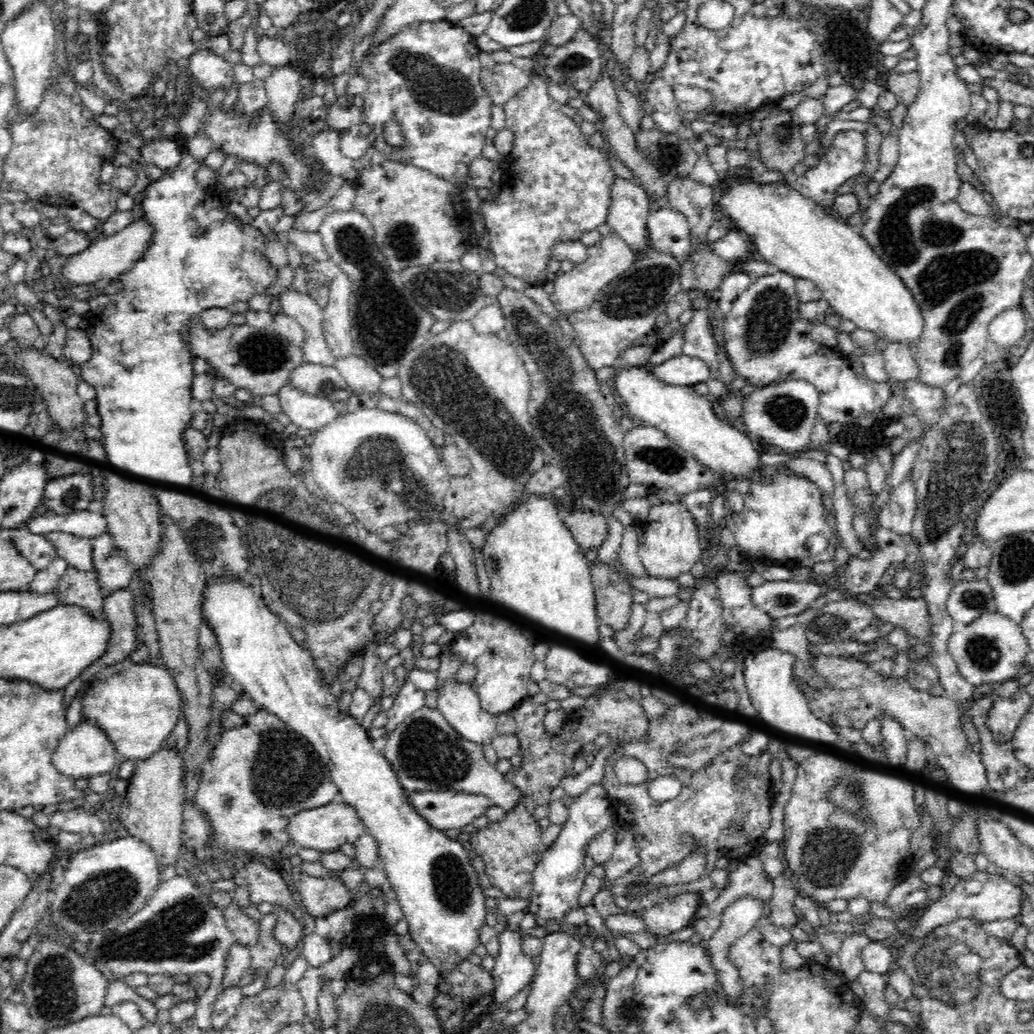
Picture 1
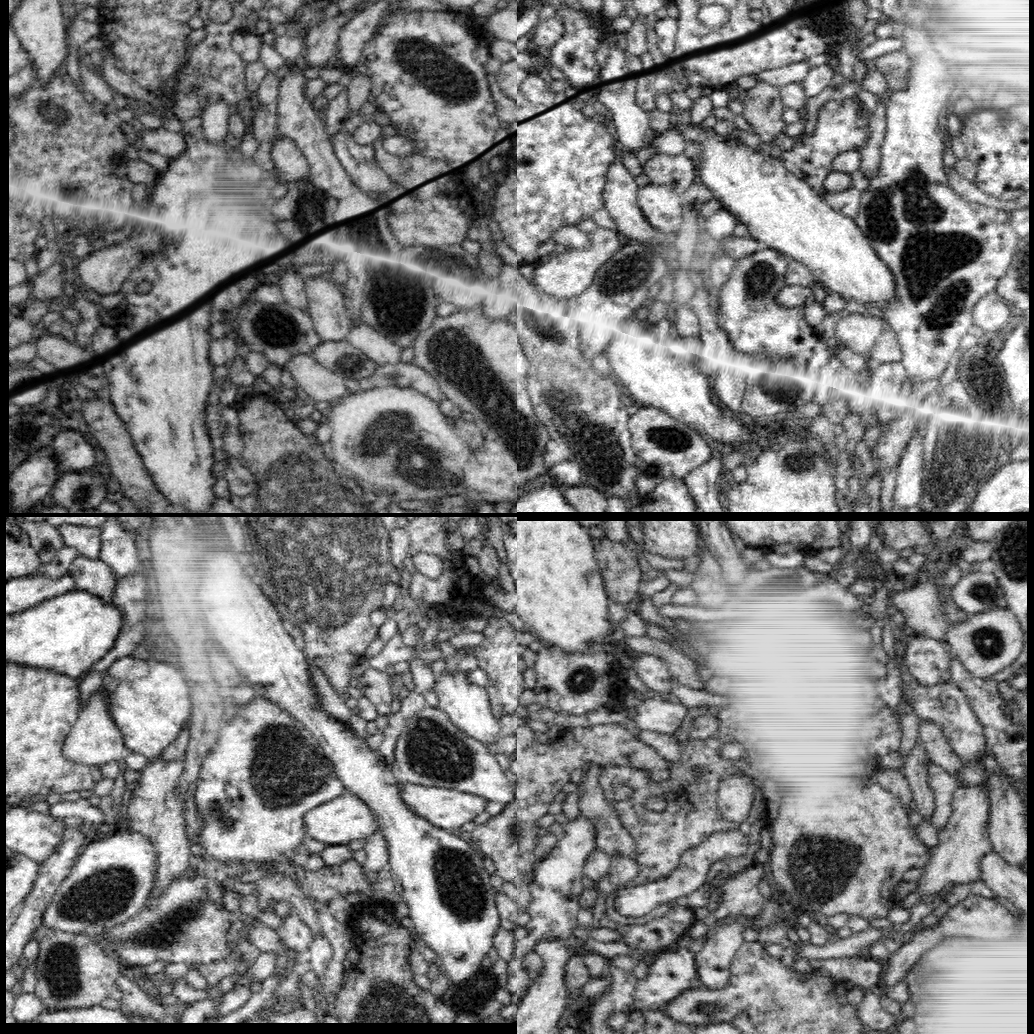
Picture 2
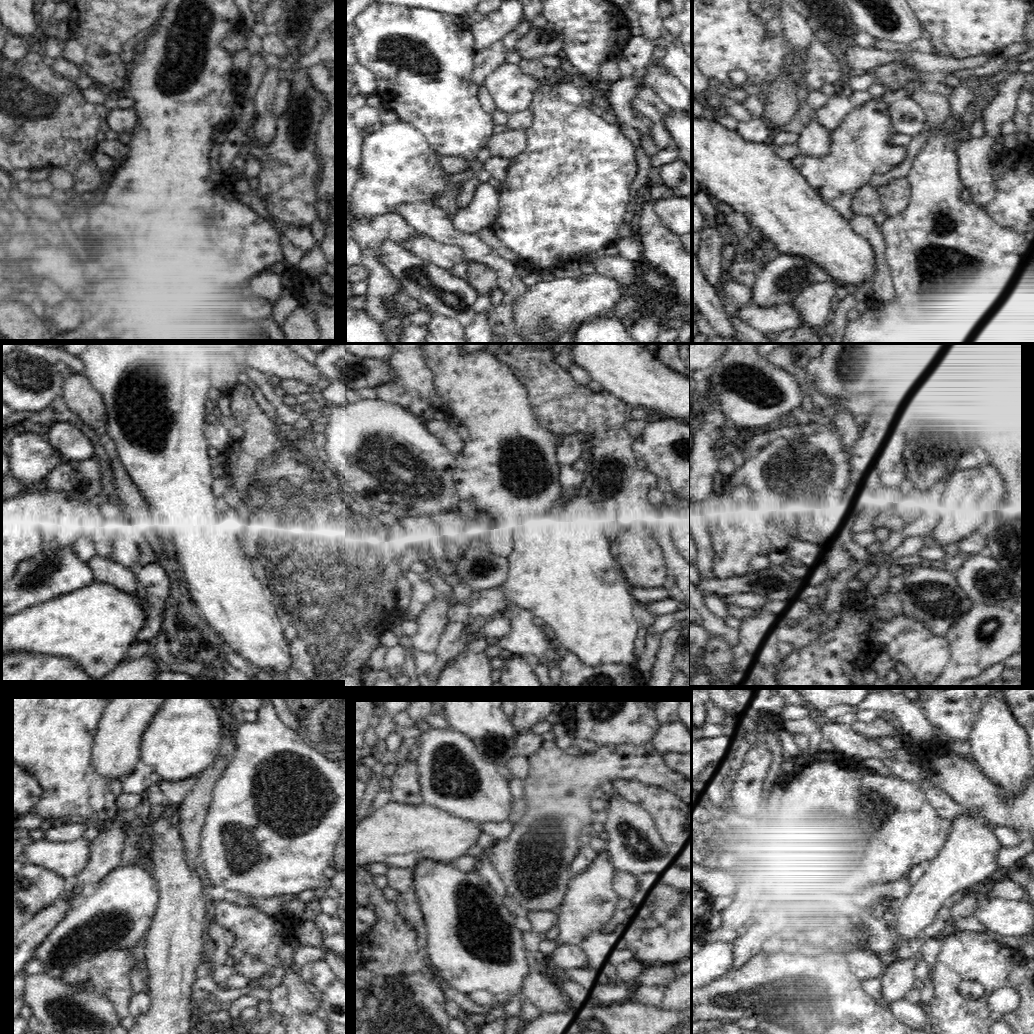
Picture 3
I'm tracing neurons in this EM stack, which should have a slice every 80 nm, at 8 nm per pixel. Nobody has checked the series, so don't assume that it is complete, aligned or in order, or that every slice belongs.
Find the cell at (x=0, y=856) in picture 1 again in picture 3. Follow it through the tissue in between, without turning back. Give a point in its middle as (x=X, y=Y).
(x=66, y=859)

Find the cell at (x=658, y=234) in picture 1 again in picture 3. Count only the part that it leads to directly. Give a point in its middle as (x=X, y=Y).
(x=678, y=215)

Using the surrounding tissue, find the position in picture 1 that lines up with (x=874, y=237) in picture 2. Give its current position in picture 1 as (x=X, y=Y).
(x=887, y=256)

